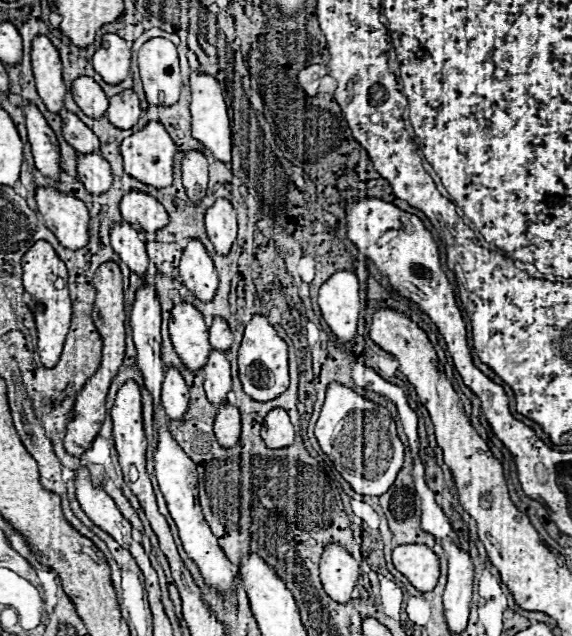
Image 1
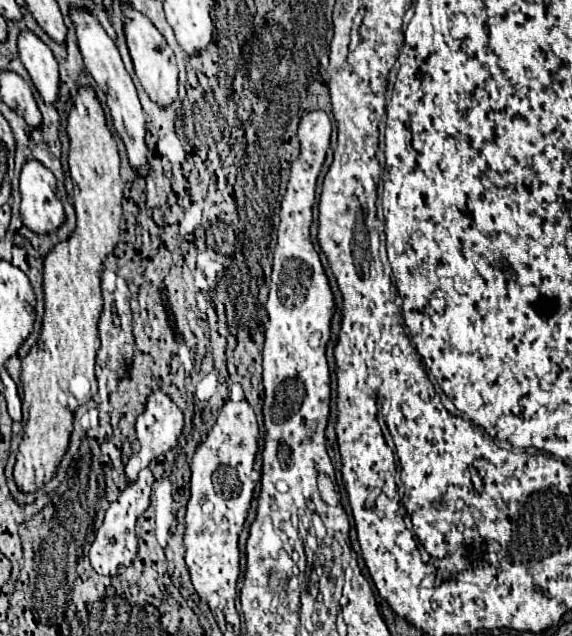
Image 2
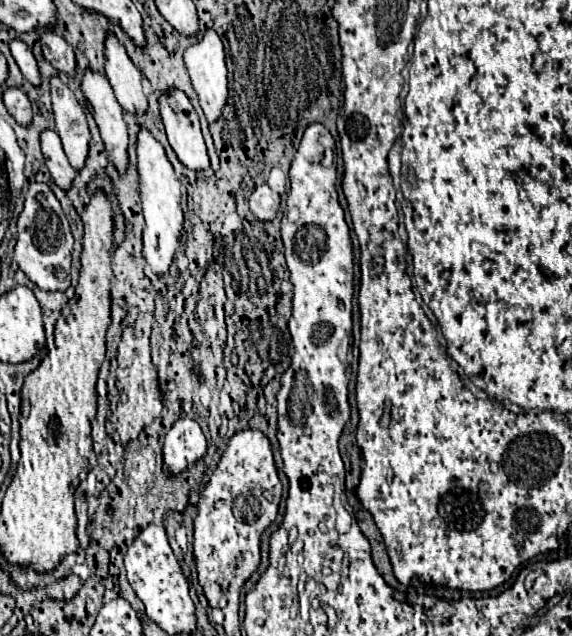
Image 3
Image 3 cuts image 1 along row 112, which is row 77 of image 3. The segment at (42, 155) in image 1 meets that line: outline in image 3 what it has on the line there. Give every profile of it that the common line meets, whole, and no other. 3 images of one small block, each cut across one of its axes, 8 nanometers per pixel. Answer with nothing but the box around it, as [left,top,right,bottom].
[10,40,42,86]

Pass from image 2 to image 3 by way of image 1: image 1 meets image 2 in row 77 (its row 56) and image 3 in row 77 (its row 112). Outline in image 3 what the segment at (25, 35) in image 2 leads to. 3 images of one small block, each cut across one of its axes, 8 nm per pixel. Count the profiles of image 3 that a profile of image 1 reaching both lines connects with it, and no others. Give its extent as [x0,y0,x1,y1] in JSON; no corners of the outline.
[50,76,90,170]

